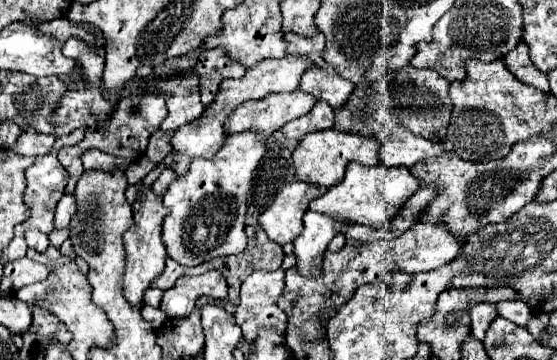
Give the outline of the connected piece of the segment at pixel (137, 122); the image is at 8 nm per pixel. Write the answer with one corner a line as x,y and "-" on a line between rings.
142,93
142,95
130,95
124,97
122,101
118,101
112,119
108,121
106,127
102,127
102,133
94,131
94,129
86,129
84,139
78,145
72,147
62,147
58,151
58,161
62,163
62,167
68,171
68,185
64,189
64,193
72,193
76,179
84,173
84,165
82,165
82,153
86,153
88,149
98,149
104,151
108,155
114,157
122,157
122,159
138,159
140,155
146,153
146,145
148,145
148,137
160,129
160,123
166,119
166,95
154,95
154,93

